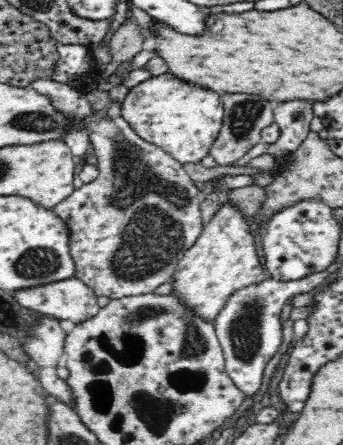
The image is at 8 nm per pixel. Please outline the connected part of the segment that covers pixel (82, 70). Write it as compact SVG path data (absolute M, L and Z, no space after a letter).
M57 40L55 50L58 56L51 66L49 78L83 94L86 93L85 88L96 88L97 82L101 78L108 78L109 75L100 74L100 65L97 64L95 57L91 56L92 47L63 44Z

